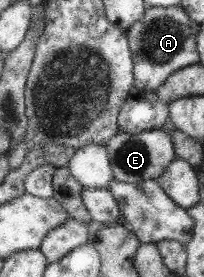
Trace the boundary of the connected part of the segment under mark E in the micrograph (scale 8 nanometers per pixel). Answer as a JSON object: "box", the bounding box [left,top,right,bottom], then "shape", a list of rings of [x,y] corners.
{"box":[105,129,176,183],"shape":[[[167,129],[148,130],[137,134],[119,130],[107,141],[105,147],[109,152],[113,178],[119,182],[138,183],[147,179],[156,179],[164,173],[176,156],[174,143]]]}

